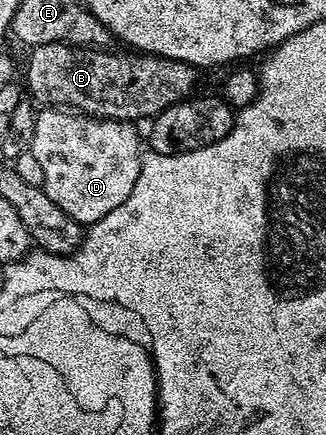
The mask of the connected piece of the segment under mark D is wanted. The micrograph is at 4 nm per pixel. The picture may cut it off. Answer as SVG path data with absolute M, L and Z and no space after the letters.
M49 106L38 111L31 150L43 170L43 187L47 198L51 198L51 202L55 202L63 214L75 218L75 222L83 226L99 222L99 218L111 214L115 206L123 206L123 202L131 198L131 190L135 190L143 159L143 136L137 133L137 128L136 123L127 120L86 116L60 106Z

